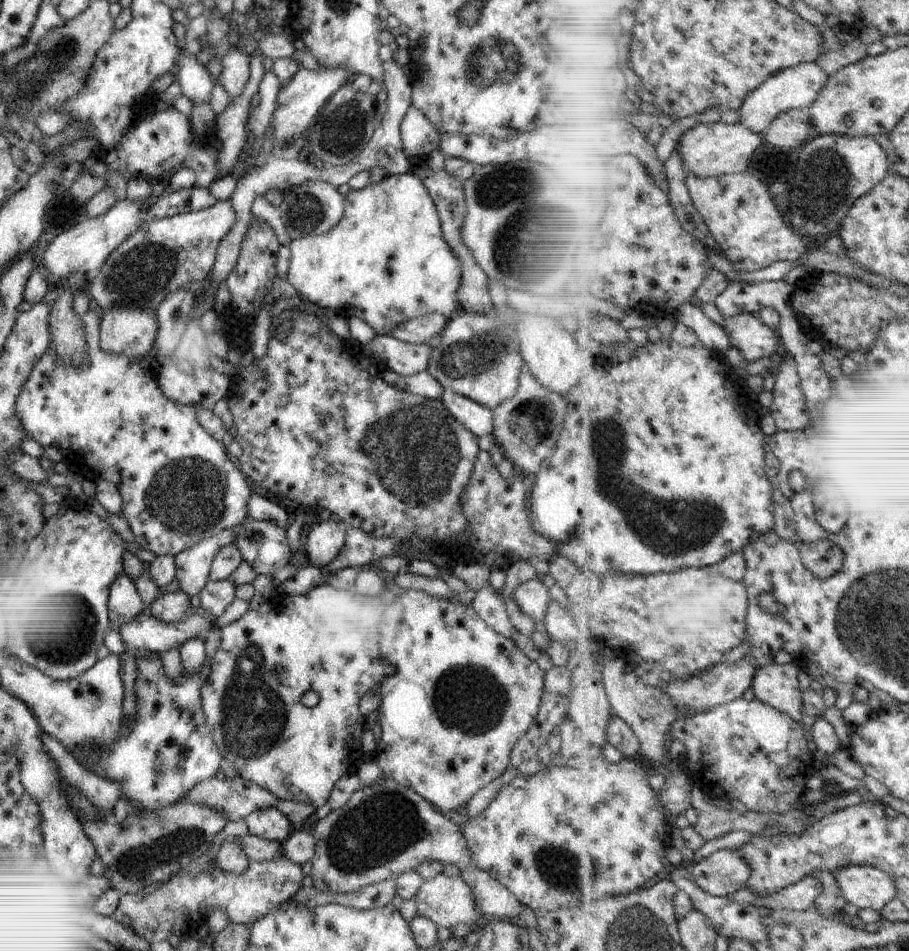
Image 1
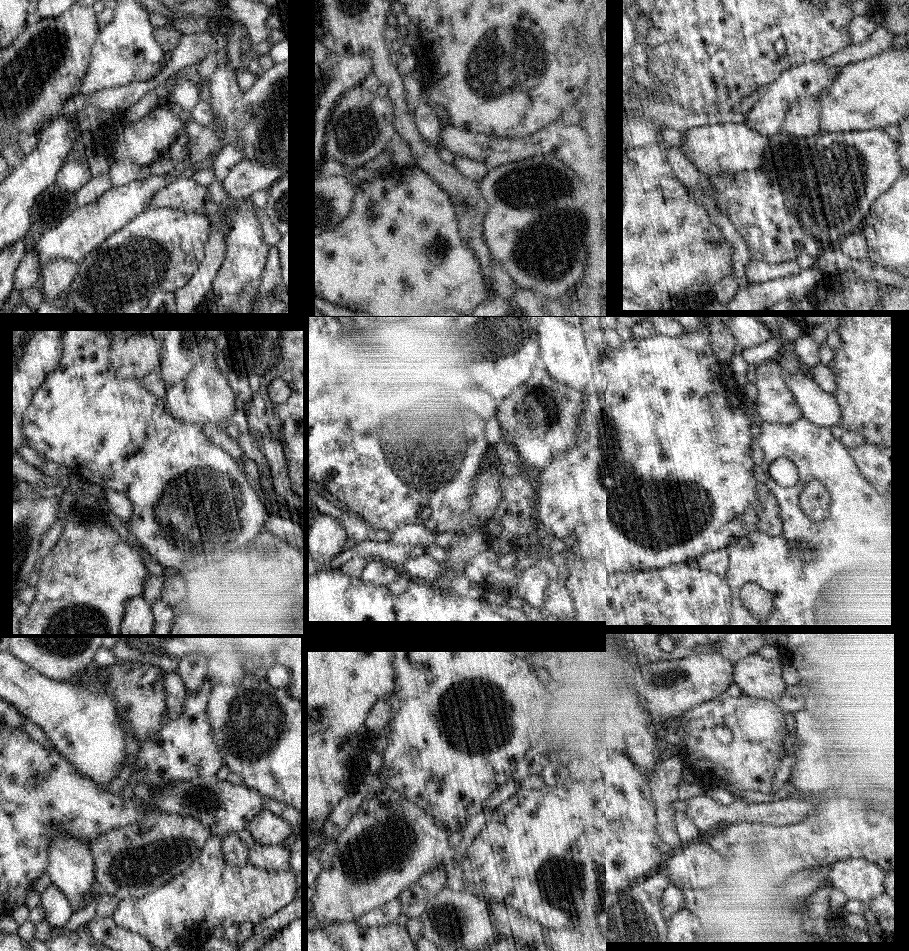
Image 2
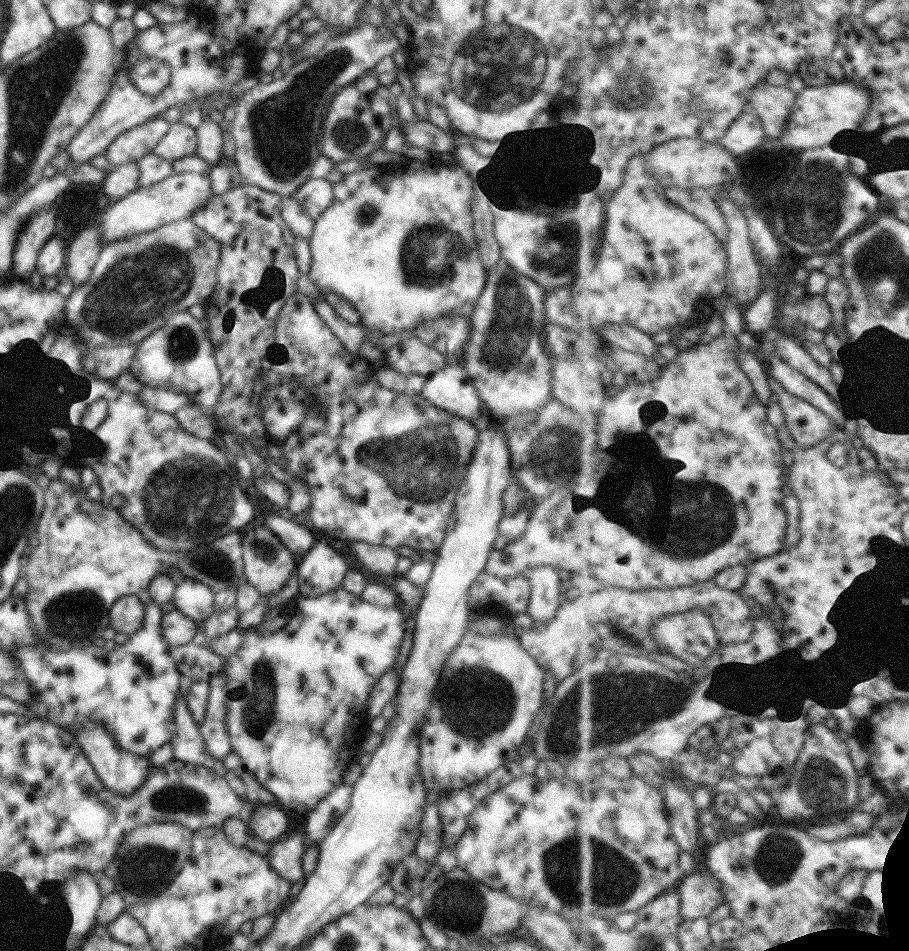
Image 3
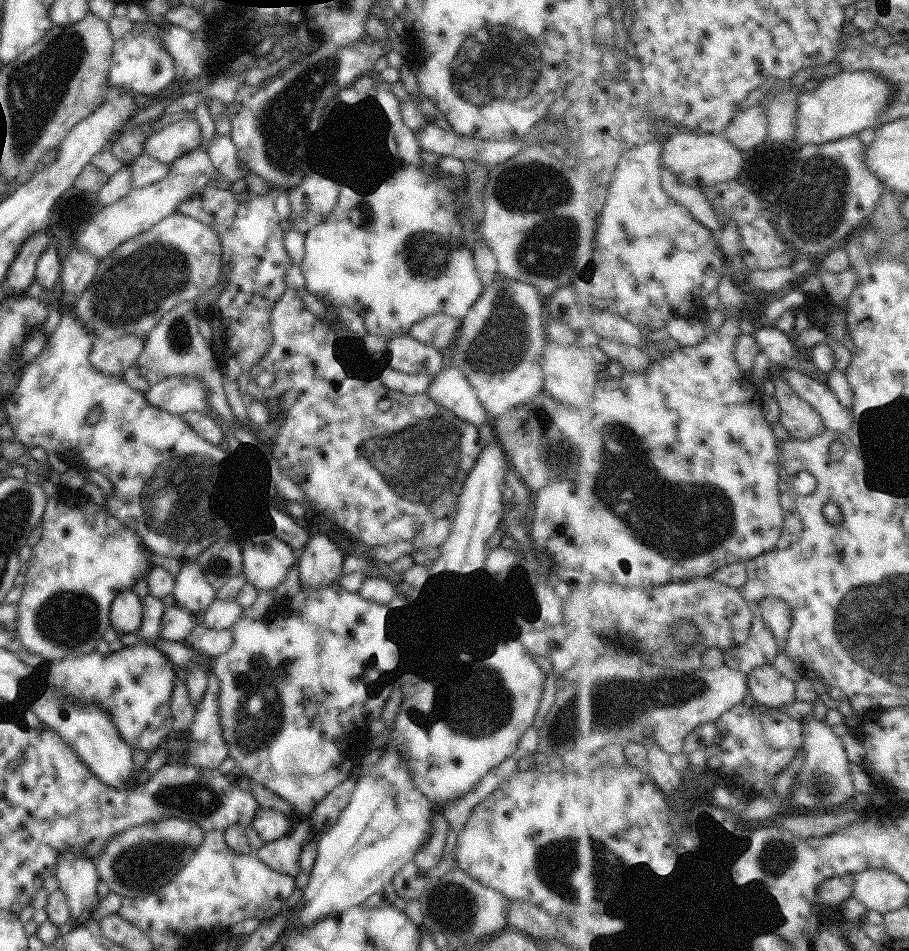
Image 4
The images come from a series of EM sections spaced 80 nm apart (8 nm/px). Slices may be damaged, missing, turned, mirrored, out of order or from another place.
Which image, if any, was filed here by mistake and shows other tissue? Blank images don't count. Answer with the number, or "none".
none

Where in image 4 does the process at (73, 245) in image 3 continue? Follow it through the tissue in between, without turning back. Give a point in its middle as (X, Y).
(76, 271)

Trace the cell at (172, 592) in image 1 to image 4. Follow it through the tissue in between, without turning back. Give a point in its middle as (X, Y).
(176, 624)

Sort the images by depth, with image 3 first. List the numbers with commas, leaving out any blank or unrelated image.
3, 4, 2, 1

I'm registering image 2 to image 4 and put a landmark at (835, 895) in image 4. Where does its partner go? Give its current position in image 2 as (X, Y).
(820, 885)

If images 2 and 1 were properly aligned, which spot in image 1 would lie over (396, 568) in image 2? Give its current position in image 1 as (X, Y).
(390, 582)

